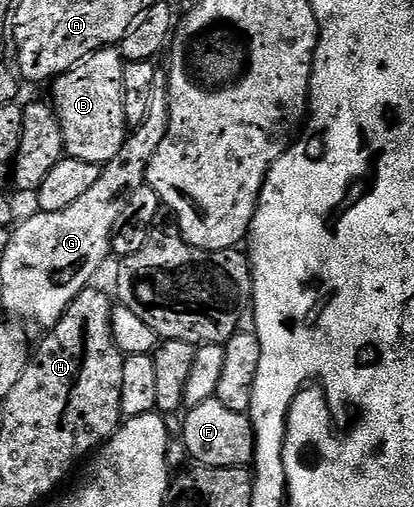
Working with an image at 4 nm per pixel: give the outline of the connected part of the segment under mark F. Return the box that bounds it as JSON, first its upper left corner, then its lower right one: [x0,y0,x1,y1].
[184,397,256,468]

